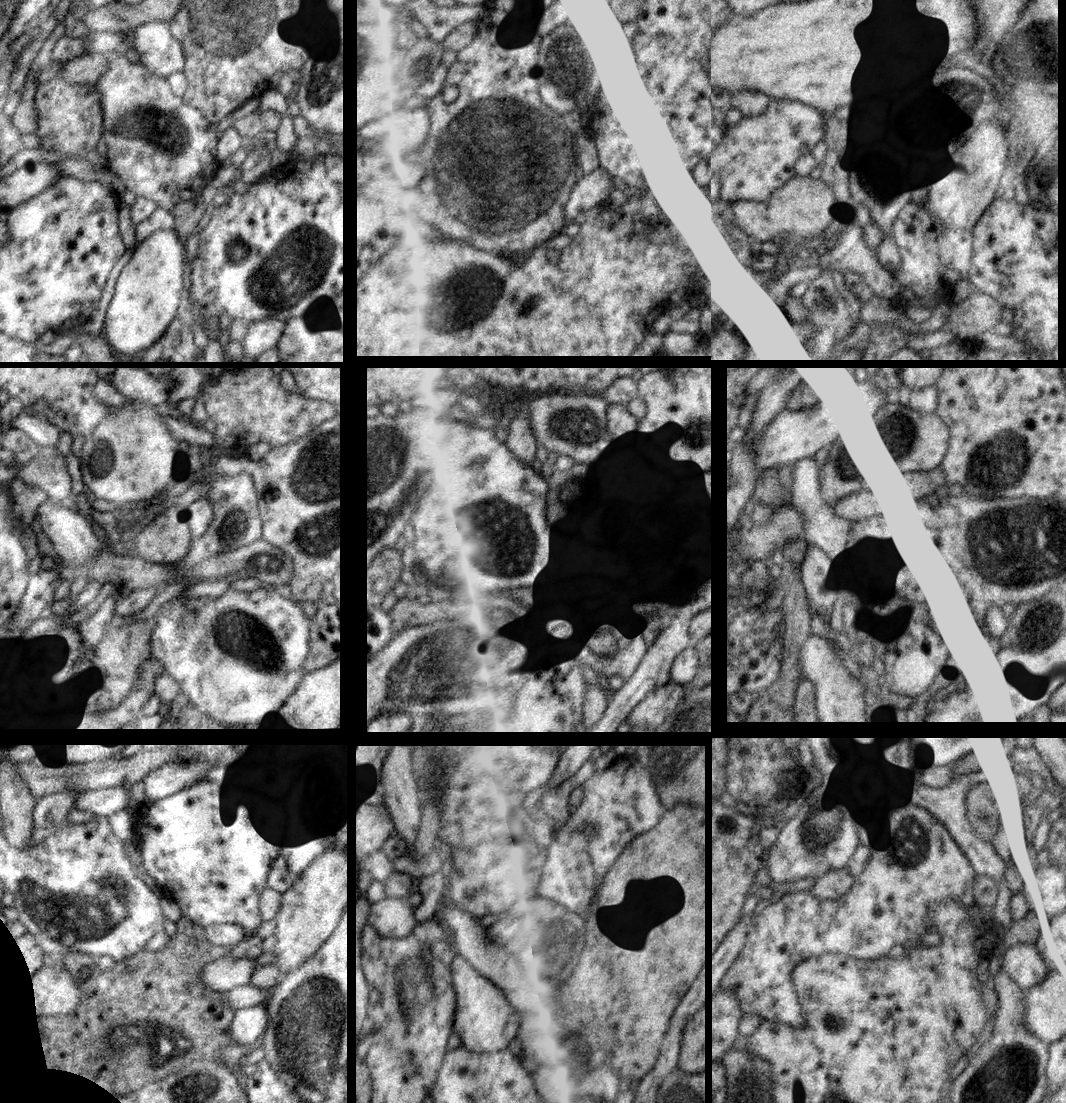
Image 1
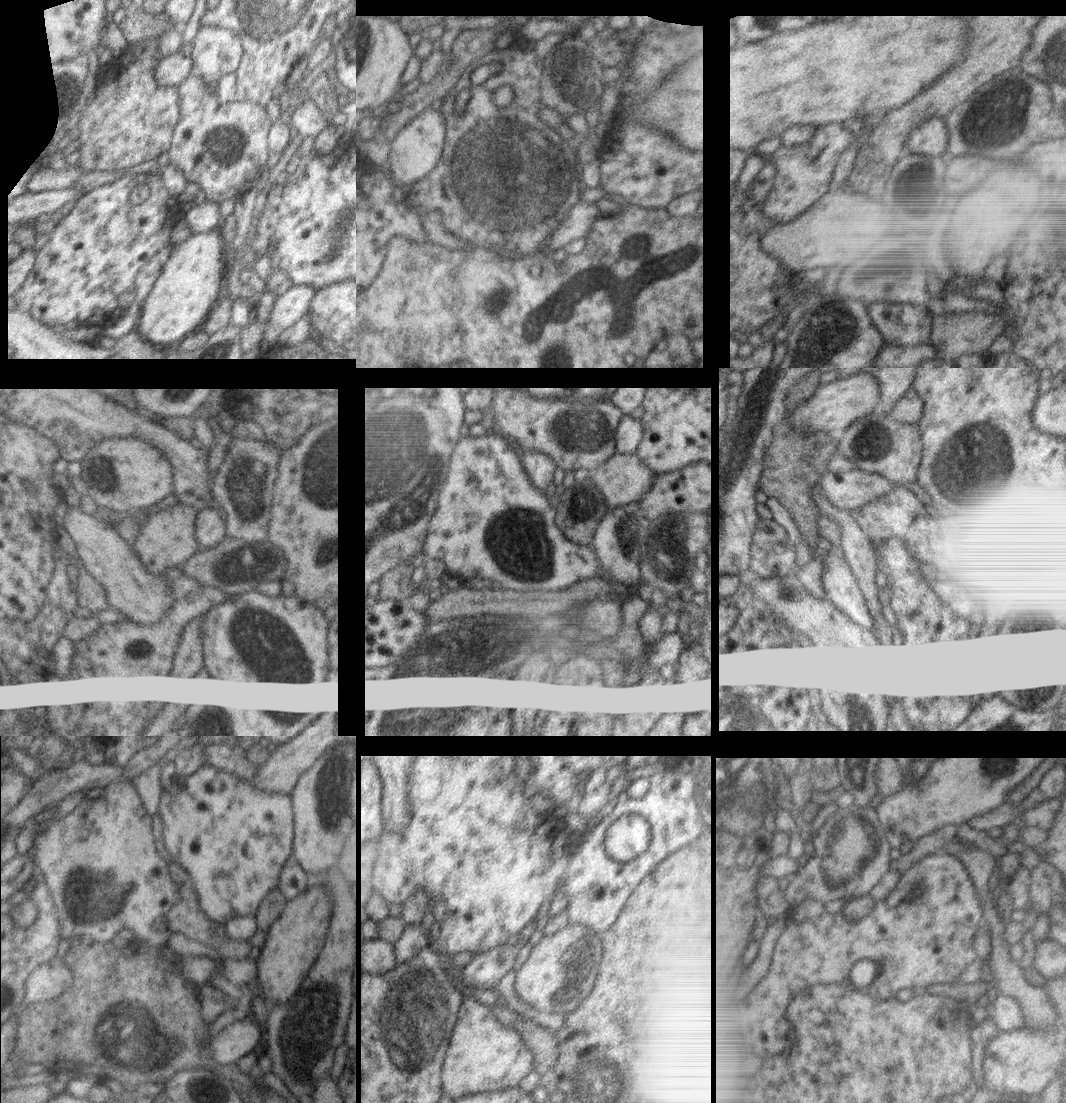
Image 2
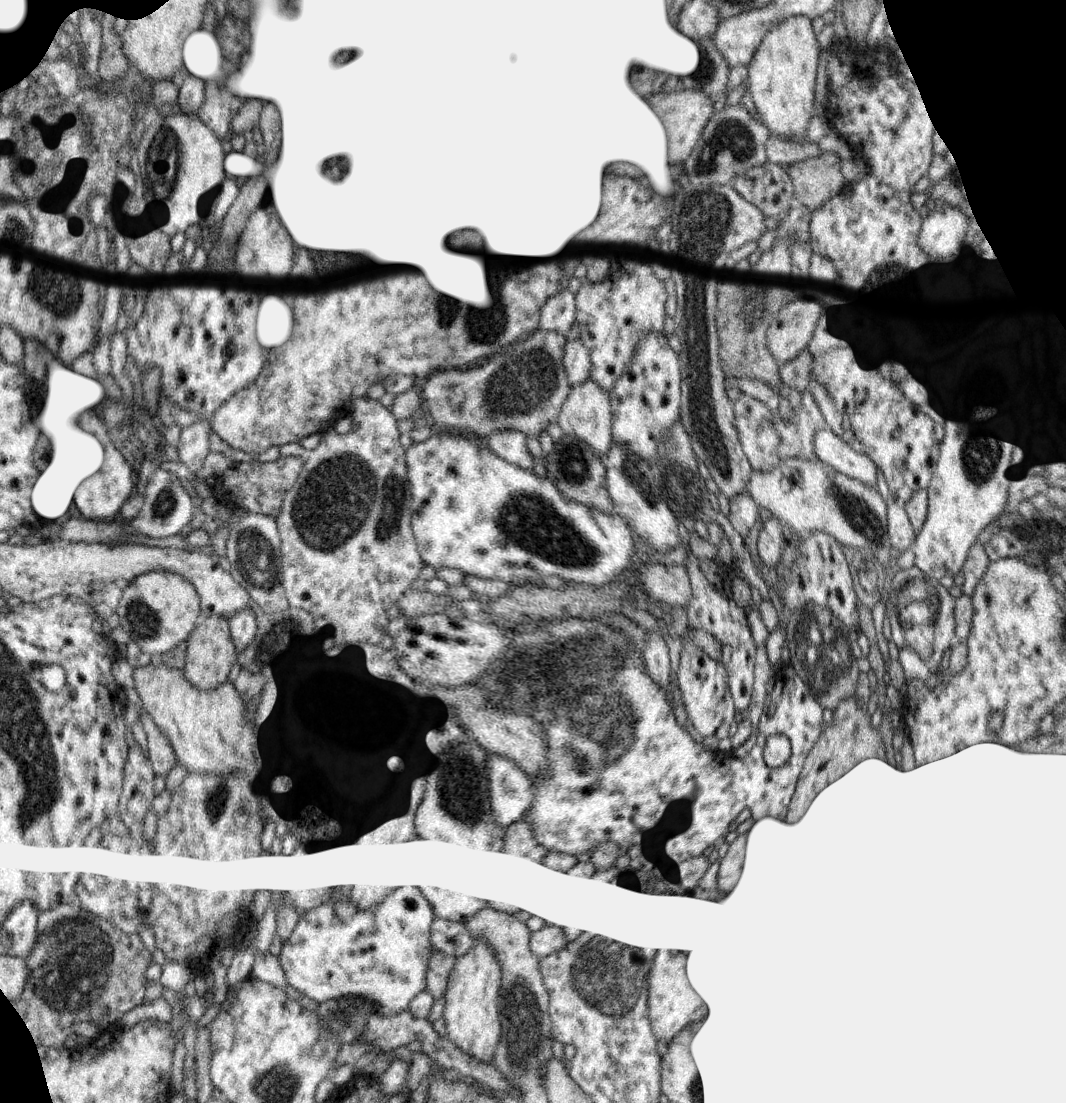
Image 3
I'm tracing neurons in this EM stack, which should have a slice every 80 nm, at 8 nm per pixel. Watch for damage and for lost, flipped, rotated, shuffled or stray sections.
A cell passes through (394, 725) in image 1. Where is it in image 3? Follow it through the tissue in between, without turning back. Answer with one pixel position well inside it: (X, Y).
(512, 792)

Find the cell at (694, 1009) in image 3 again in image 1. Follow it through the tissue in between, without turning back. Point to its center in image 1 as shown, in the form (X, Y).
(482, 1018)

